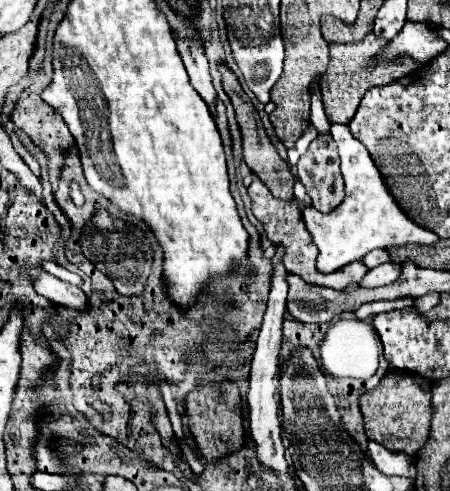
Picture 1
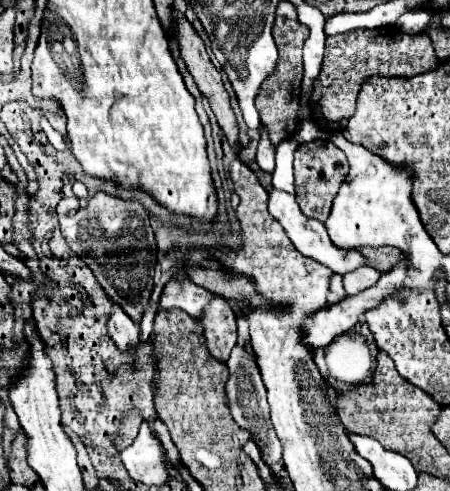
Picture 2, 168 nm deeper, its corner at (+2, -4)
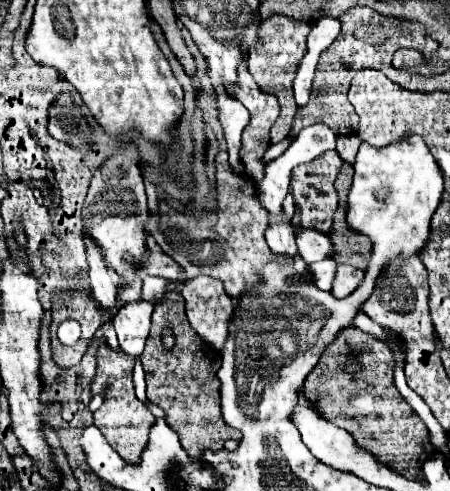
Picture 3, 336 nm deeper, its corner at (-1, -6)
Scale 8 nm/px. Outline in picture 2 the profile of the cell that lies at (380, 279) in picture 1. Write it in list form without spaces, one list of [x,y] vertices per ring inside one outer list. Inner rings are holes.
[[[361,266],[353,272],[347,272],[343,274],[343,288],[347,294],[357,294],[369,286],[373,286],[377,280],[379,280],[379,272],[373,270],[371,266]]]

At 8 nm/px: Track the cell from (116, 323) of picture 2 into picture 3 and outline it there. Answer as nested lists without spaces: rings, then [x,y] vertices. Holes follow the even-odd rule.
[[[84,236],[84,242],[86,242],[86,252],[88,252],[88,264],[90,264],[92,294],[104,310],[110,310],[116,304],[116,290],[122,280],[116,276],[116,272],[112,272],[106,266],[104,256],[100,254],[100,250],[94,246],[94,242],[88,236]]]

